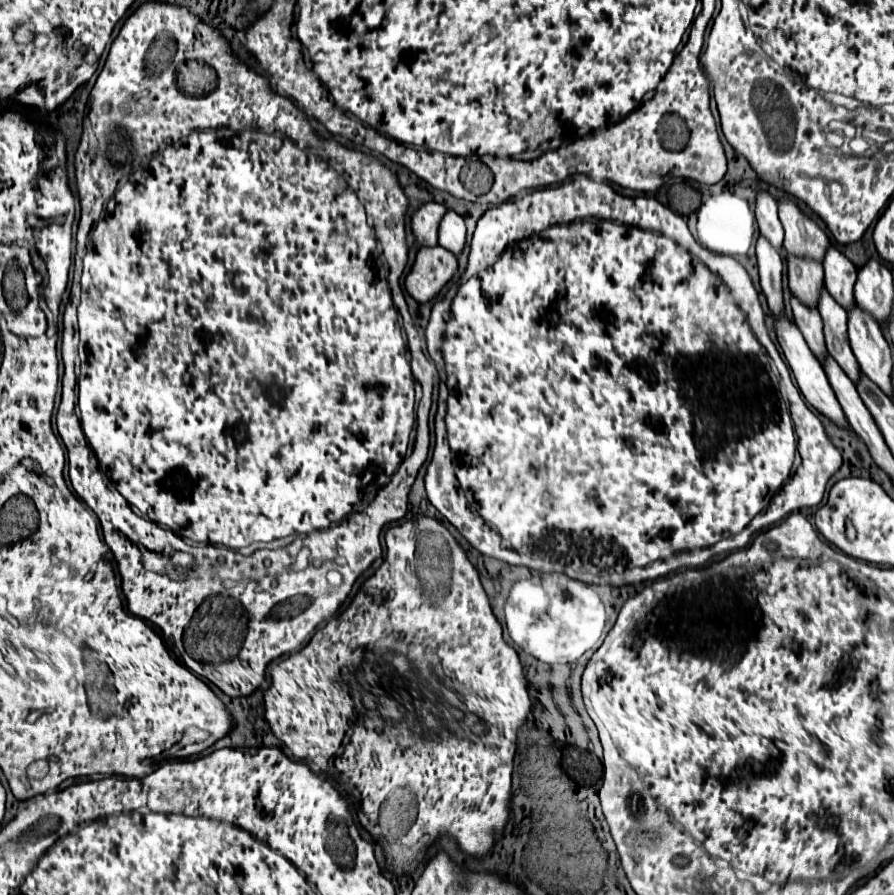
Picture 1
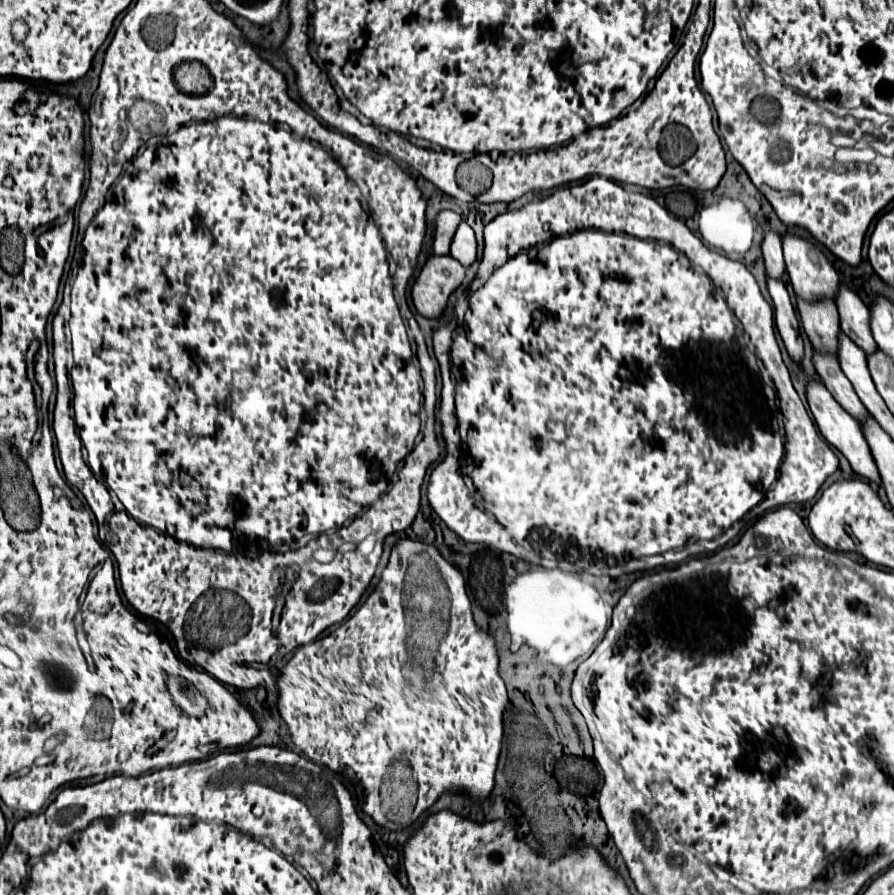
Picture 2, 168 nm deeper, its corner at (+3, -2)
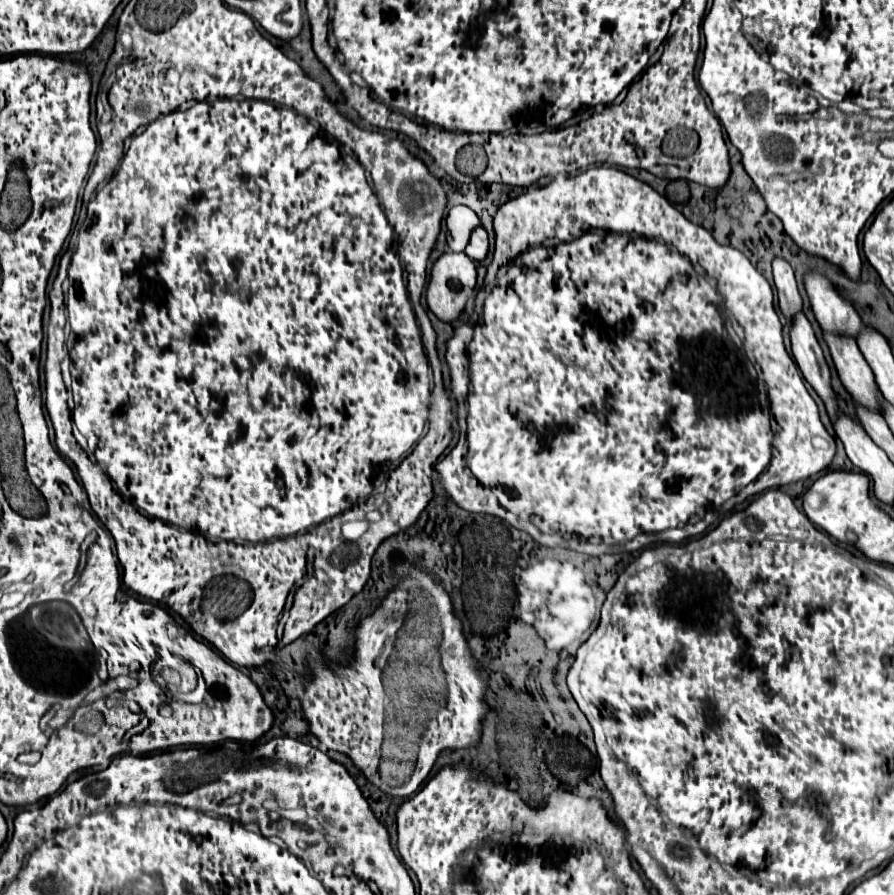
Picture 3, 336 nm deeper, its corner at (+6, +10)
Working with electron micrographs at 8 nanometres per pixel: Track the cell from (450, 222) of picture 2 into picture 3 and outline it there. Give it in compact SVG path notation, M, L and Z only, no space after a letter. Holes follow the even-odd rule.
M458 205L448 211L446 225L448 225L448 247L452 251L464 251L468 245L468 237L472 235L472 229L480 227L480 217L472 209Z

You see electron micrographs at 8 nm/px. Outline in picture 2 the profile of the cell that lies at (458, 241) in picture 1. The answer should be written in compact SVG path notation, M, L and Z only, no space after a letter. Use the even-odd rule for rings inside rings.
M461 221L459 229L455 231L455 237L451 241L451 257L455 257L463 267L469 267L475 261L475 253L477 253L477 241L475 241L475 233L473 229Z

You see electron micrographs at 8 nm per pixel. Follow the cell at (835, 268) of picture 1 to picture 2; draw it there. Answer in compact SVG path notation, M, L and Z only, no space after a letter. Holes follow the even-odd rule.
M839 283L835 293L835 305L839 311L839 327L851 337L865 353L873 353L877 349L871 331L869 331L869 309L861 301L861 297L849 289L845 283Z

